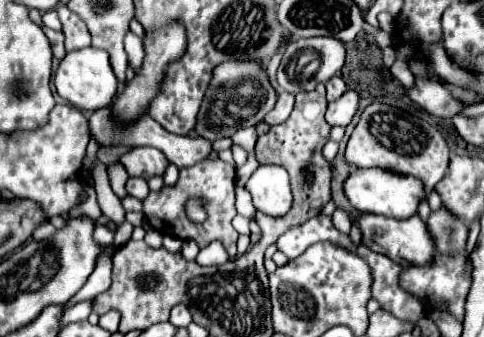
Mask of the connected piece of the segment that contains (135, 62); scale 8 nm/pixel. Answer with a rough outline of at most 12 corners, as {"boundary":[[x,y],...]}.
{"boundary":[[127,32],[125,52],[129,66],[143,66],[143,40]]}

